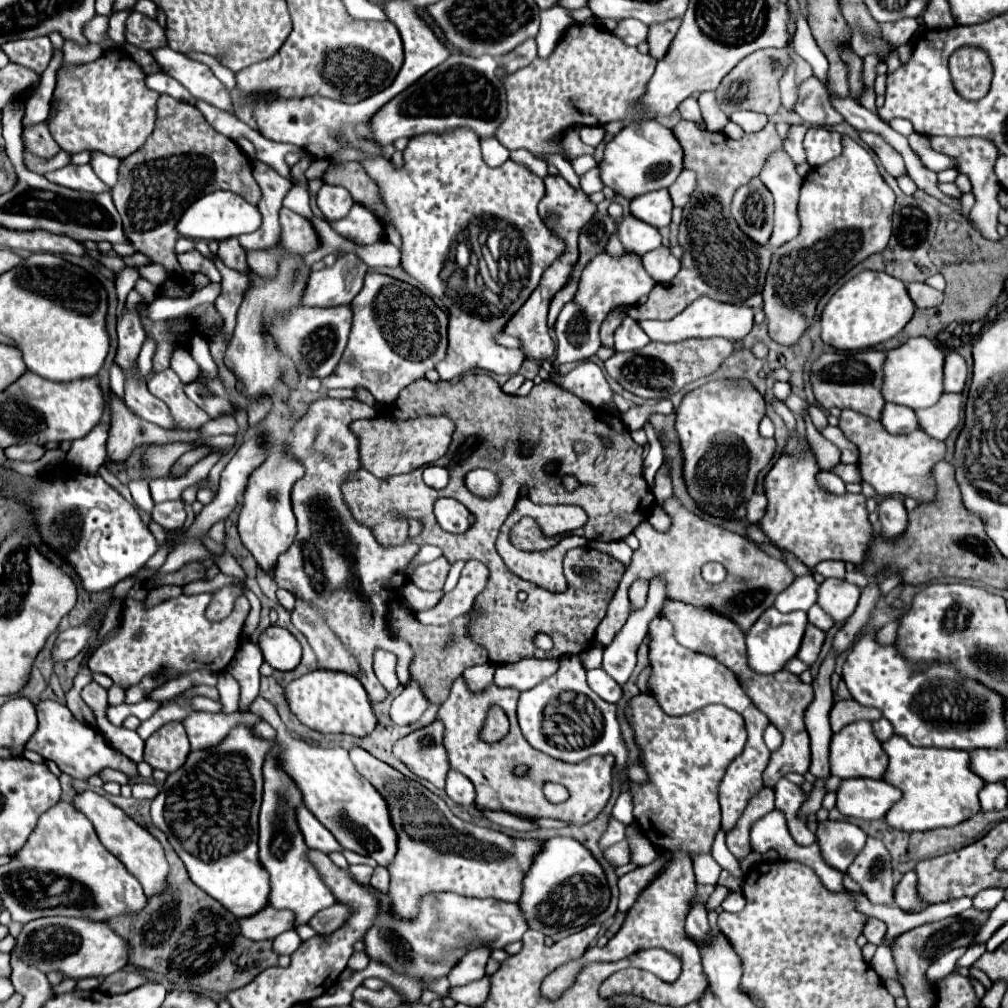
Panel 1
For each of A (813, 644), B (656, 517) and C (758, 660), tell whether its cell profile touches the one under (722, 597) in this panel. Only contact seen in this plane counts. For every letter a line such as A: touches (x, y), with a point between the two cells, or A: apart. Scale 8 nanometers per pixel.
A: apart
B: touches (666, 514)
C: touches (758, 618)

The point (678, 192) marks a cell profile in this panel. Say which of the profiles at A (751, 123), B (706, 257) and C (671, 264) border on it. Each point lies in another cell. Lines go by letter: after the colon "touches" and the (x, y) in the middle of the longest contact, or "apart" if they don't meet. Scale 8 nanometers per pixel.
A: apart
B: touches (696, 185)
C: apart

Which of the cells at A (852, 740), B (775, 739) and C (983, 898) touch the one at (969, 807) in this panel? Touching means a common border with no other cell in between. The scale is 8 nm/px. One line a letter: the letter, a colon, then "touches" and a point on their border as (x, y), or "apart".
A: touches (888, 758)
B: apart
C: apart

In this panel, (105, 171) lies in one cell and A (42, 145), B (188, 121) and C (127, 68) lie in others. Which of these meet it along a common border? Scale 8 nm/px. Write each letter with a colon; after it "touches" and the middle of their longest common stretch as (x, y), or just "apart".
A: apart
B: touches (118, 174)
C: touches (107, 154)

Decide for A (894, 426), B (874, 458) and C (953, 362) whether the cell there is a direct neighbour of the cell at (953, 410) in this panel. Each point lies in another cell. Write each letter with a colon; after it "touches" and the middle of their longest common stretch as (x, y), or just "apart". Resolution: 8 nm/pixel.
A: touches (917, 418)
B: touches (930, 435)
C: touches (952, 392)

